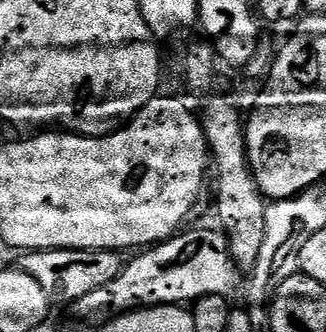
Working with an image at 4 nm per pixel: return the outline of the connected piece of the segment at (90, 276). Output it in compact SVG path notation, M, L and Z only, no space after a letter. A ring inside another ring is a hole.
M32 249L23 252L19 257L22 258L16 261L17 268L32 275L32 279L36 279L40 287L44 287L44 295L48 295L51 303L62 307L70 306L76 299L84 299L84 295L104 287L104 283L112 283L112 279L120 275L124 264L123 254L117 249Z

